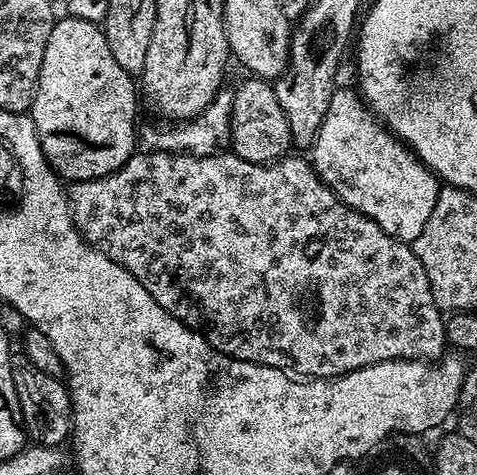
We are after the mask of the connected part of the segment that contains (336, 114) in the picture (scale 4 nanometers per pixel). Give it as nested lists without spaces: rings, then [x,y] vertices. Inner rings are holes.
[[[335,87],[308,159],[314,165],[314,173],[348,207],[372,218],[388,235],[412,242],[432,215],[440,181],[414,151],[376,119],[361,95],[350,88]]]

